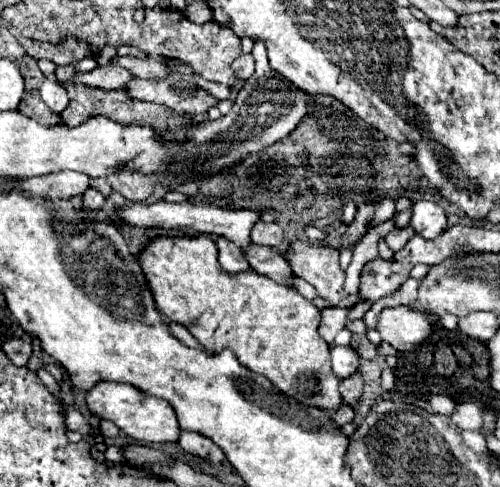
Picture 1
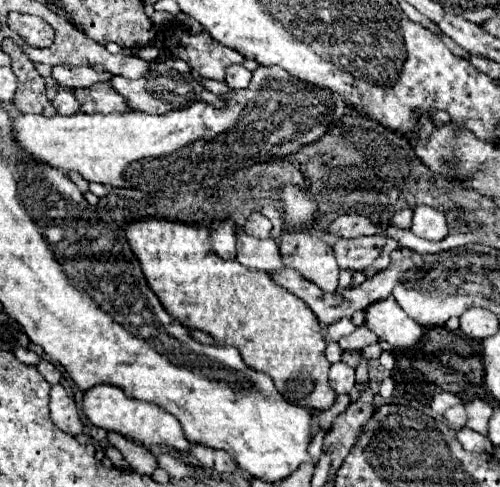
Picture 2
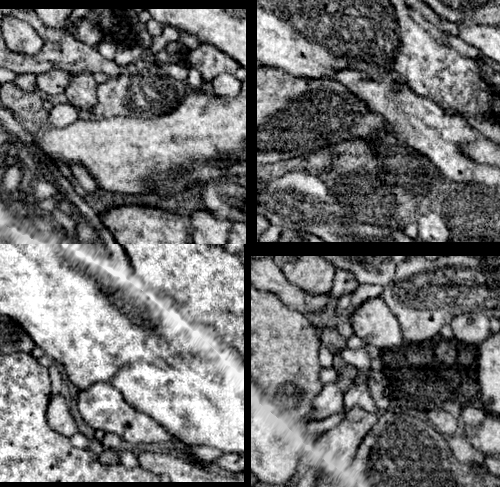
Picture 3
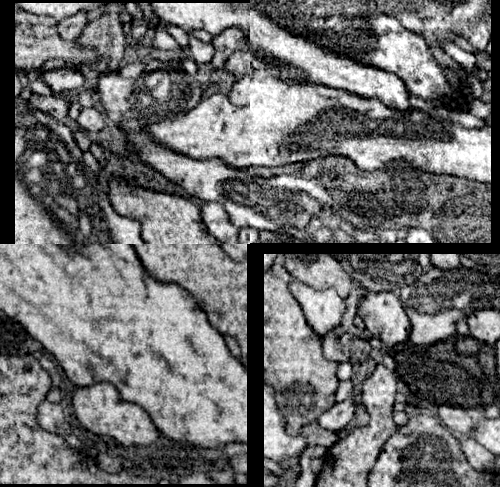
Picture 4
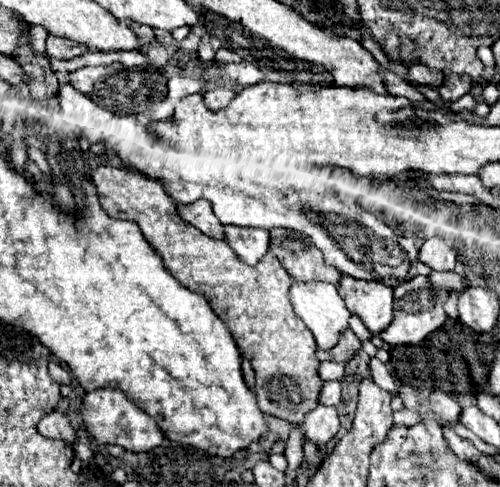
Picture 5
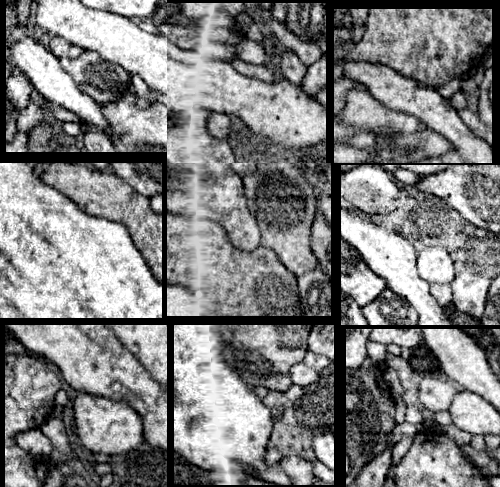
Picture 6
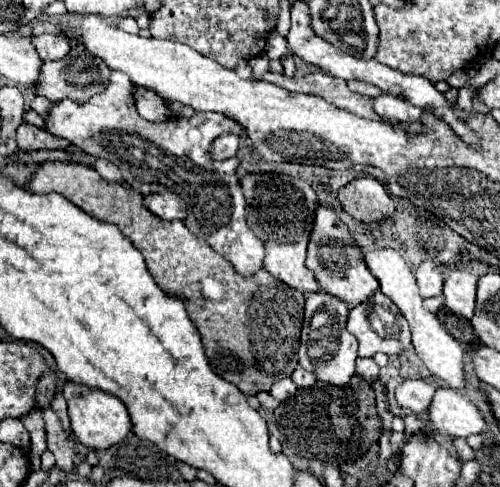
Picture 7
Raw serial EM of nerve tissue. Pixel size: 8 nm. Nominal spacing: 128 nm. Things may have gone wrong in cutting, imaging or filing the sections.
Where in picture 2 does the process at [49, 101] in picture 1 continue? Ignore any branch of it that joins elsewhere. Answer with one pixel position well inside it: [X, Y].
[66, 104]

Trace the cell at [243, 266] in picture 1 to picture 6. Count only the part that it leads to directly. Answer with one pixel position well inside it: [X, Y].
[174, 203]

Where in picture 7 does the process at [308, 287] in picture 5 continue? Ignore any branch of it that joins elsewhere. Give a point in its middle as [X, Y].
[326, 348]

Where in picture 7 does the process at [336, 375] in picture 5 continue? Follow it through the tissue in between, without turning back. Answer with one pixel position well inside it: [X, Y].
[283, 390]

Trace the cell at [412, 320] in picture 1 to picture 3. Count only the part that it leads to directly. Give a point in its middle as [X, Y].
[375, 323]

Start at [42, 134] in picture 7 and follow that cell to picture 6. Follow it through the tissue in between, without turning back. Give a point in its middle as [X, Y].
[29, 119]

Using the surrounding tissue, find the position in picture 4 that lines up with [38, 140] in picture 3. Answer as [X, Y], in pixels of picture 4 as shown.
[62, 138]

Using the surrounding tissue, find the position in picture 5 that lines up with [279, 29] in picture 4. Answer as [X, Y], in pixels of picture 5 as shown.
[282, 27]

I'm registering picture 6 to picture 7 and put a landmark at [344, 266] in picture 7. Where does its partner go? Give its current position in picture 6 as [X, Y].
[351, 261]

